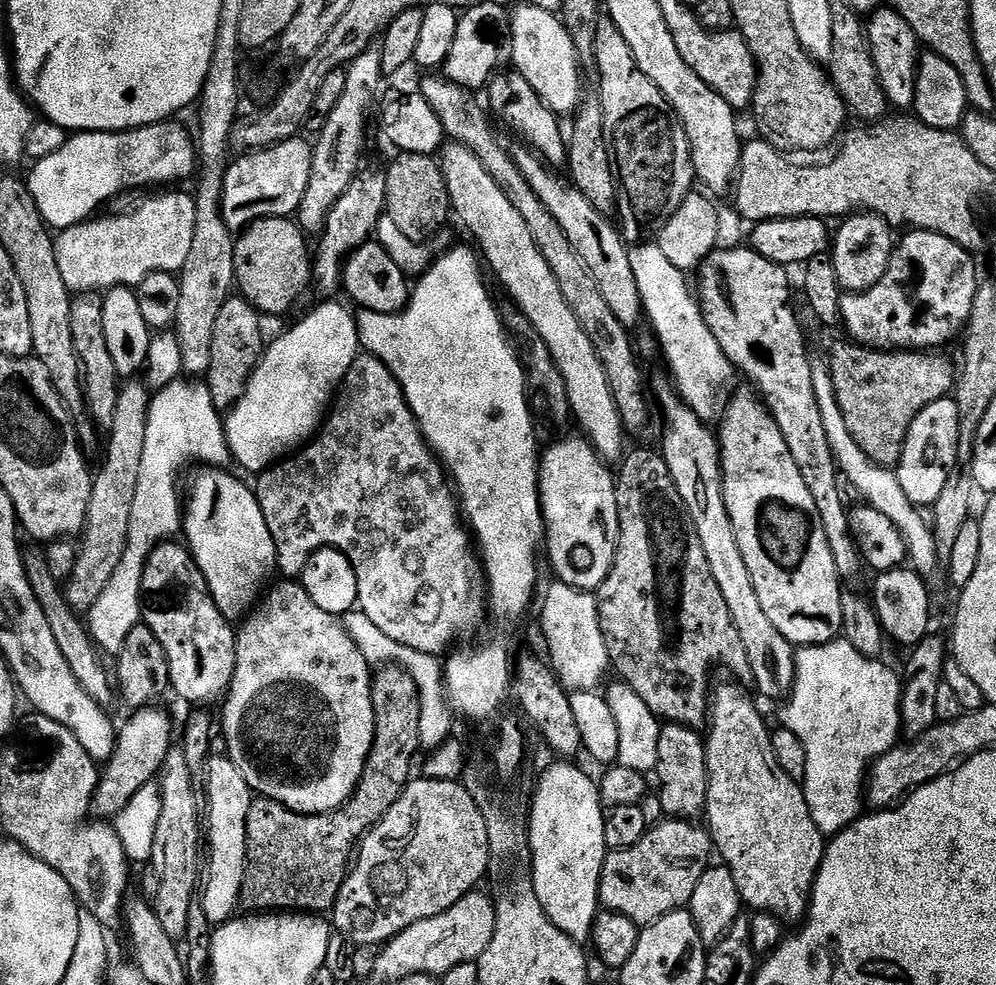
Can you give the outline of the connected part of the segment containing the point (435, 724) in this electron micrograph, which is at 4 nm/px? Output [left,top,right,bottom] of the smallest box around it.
[342,610,454,750]

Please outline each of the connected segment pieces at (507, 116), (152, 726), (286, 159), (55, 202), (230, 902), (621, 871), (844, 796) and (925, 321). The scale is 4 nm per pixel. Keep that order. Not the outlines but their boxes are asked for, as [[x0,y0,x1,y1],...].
[[486,70,568,166],[92,706,174,818],[222,138,313,234],[26,123,198,230],[198,754,254,926],[600,818,714,926],[782,638,902,838],[840,230,978,350]]

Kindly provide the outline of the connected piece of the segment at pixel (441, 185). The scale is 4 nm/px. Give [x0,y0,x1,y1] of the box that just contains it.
[386,152,452,243]

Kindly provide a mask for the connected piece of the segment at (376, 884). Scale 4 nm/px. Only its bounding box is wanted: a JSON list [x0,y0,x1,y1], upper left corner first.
[331,778,492,946]

